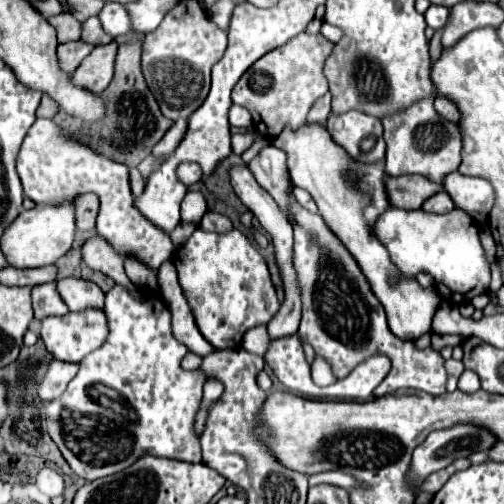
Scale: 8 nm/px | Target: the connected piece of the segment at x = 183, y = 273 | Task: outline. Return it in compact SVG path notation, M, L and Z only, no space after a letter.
M197 228L187 244L177 250L175 268L199 332L217 350L239 348L243 334L249 328L267 324L279 310L279 300L265 260L239 230L215 234Z

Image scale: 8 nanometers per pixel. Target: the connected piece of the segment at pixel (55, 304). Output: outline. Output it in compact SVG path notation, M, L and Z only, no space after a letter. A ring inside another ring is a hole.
M55 282L35 286L31 296L33 296L33 310L37 320L43 320L47 316L63 316L69 312L65 302L59 298L59 292L55 290Z

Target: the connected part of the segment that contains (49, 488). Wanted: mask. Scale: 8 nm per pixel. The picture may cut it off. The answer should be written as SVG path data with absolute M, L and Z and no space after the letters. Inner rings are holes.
M51 468L39 472L39 484L43 486L43 492L47 496L61 496L63 492L63 476Z

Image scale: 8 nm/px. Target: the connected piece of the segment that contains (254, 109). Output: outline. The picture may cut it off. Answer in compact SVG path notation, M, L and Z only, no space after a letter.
M297 34L279 50L267 52L255 66L243 74L233 90L233 102L247 108L253 116L253 128L267 140L273 140L281 134L283 128L291 126L297 130L305 124L307 110L315 98L321 98L329 86L327 78L323 76L323 62L327 54L331 54L331 44L321 34Z

